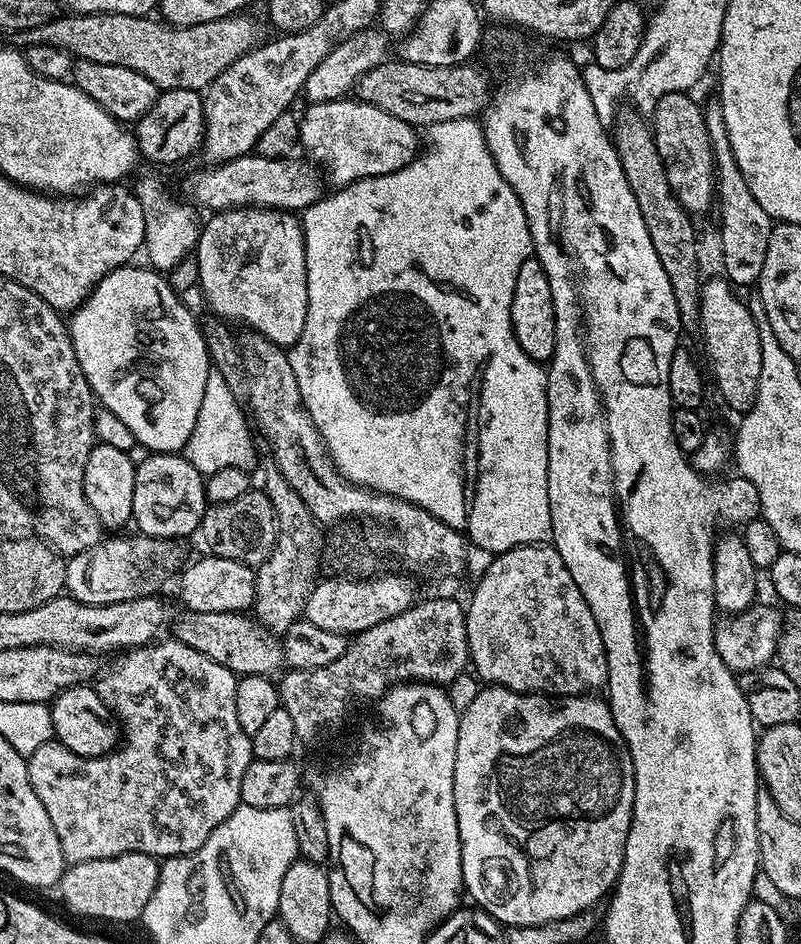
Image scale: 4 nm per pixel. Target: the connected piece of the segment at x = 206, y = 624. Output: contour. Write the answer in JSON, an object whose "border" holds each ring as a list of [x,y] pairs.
{"border":[[[187,610],[181,613],[181,616],[179,613],[170,625],[170,632],[174,639],[190,646],[190,650],[198,650],[198,654],[206,654],[206,658],[214,658],[214,662],[226,666],[230,671],[235,672],[237,677],[271,677],[285,667],[281,637],[277,633],[266,630],[266,626],[259,624],[251,615],[243,612],[202,614]]]}

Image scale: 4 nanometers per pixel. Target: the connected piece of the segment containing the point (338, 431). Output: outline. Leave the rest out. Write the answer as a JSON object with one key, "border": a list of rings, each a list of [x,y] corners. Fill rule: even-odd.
{"border":[[[469,118],[469,119],[467,119],[467,120],[451,120],[451,121],[450,121],[450,122],[442,122],[442,123],[441,123],[441,124],[433,124],[433,125],[431,125],[431,127],[429,127],[429,128],[428,128],[428,129],[427,129],[427,132],[428,132],[428,152],[425,152],[425,150],[424,150],[424,151],[421,151],[421,152],[420,152],[420,153],[419,153],[419,155],[417,155],[417,157],[416,157],[416,159],[415,159],[415,160],[412,160],[412,161],[411,161],[411,162],[410,162],[410,163],[409,163],[409,164],[408,164],[408,165],[407,165],[407,166],[406,166],[406,167],[404,167],[404,168],[402,168],[402,169],[399,169],[399,170],[397,170],[397,171],[396,171],[396,172],[394,172],[394,173],[388,173],[388,174],[386,174],[386,175],[385,175],[385,176],[376,176],[376,177],[366,177],[366,178],[365,178],[365,179],[364,179],[364,180],[358,180],[358,181],[354,181],[354,182],[353,182],[353,183],[352,183],[352,184],[348,184],[348,185],[346,185],[346,186],[344,186],[344,187],[337,187],[337,188],[336,188],[336,189],[335,189],[335,191],[333,191],[333,192],[334,192],[334,194],[333,194],[333,196],[328,196],[328,194],[324,194],[324,195],[321,195],[321,197],[320,197],[320,199],[318,199],[318,200],[315,200],[315,201],[314,201],[314,202],[313,202],[313,204],[311,204],[311,205],[310,205],[310,207],[309,207],[309,208],[305,208],[305,209],[303,209],[303,212],[302,212],[302,223],[303,223],[303,226],[304,226],[304,257],[305,257],[305,258],[306,258],[306,278],[307,278],[307,279],[308,279],[308,309],[307,309],[307,310],[306,310],[306,326],[305,326],[305,327],[304,327],[304,329],[303,329],[303,330],[302,330],[302,334],[301,334],[301,335],[300,335],[300,337],[299,337],[299,338],[298,338],[298,342],[297,342],[297,343],[296,343],[296,344],[293,344],[293,345],[292,345],[292,347],[291,347],[291,349],[290,349],[290,351],[289,351],[289,352],[288,352],[288,357],[289,357],[289,358],[290,358],[290,366],[294,366],[294,378],[298,378],[298,390],[302,390],[302,402],[303,402],[303,403],[304,403],[304,405],[305,405],[305,406],[306,406],[306,410],[307,410],[307,411],[308,411],[308,413],[309,413],[309,414],[310,414],[310,418],[311,418],[311,419],[312,419],[312,421],[313,421],[313,422],[314,422],[314,426],[315,426],[315,427],[316,427],[316,428],[317,428],[317,429],[318,429],[318,431],[319,431],[319,432],[320,432],[320,436],[321,436],[321,438],[322,438],[322,439],[323,439],[323,440],[324,440],[324,444],[325,444],[325,446],[326,446],[326,447],[328,447],[328,455],[329,455],[329,456],[331,456],[331,458],[332,458],[332,461],[333,461],[333,462],[334,462],[334,466],[335,466],[335,467],[336,467],[336,468],[337,468],[337,470],[338,470],[338,471],[340,471],[340,473],[341,473],[341,474],[343,474],[343,475],[344,475],[344,476],[345,476],[345,478],[346,478],[346,479],[347,479],[347,480],[348,480],[348,481],[350,481],[350,483],[352,483],[352,484],[357,484],[357,485],[358,485],[358,487],[360,487],[360,488],[371,488],[371,489],[372,489],[372,491],[374,491],[374,492],[384,492],[384,493],[386,493],[386,495],[387,495],[387,496],[397,496],[397,497],[398,497],[398,498],[402,498],[402,499],[403,499],[403,500],[405,500],[405,501],[406,501],[406,502],[410,502],[410,503],[411,503],[411,504],[417,504],[417,505],[418,505],[418,506],[422,506],[422,510],[426,510],[426,511],[427,511],[427,512],[429,512],[429,513],[430,513],[430,514],[434,514],[434,518],[438,518],[438,519],[439,519],[439,520],[441,520],[441,521],[442,521],[442,522],[446,522],[446,526],[450,526],[450,527],[451,527],[451,528],[453,528],[453,529],[454,529],[454,530],[458,530],[458,531],[459,531],[459,532],[462,532],[462,533],[464,533],[464,535],[465,535],[465,537],[467,537],[467,539],[468,539],[468,540],[469,540],[469,541],[471,541],[471,543],[472,543],[472,544],[473,544],[473,545],[475,545],[475,544],[474,544],[474,543],[476,543],[476,544],[477,544],[477,546],[478,546],[478,547],[480,547],[480,548],[481,548],[481,550],[482,550],[482,551],[484,551],[484,552],[488,552],[488,553],[487,553],[487,554],[499,554],[499,553],[501,553],[501,552],[509,552],[509,550],[510,550],[510,549],[511,549],[511,548],[520,548],[520,547],[521,547],[521,546],[523,546],[523,545],[524,545],[524,544],[546,544],[546,543],[549,543],[549,541],[551,541],[551,539],[552,539],[552,519],[551,519],[551,518],[550,518],[550,506],[549,506],[549,505],[548,505],[548,373],[547,373],[547,371],[546,371],[546,368],[545,368],[545,365],[544,365],[544,364],[543,364],[543,363],[541,363],[541,361],[539,361],[539,360],[532,360],[532,359],[530,359],[530,358],[529,358],[529,356],[528,356],[528,355],[526,355],[526,354],[525,354],[525,353],[524,353],[524,351],[523,351],[523,350],[522,350],[522,346],[518,346],[518,338],[514,338],[514,330],[513,330],[513,329],[512,329],[512,299],[513,299],[513,298],[514,298],[514,281],[516,281],[516,279],[518,279],[518,270],[519,270],[519,268],[520,268],[520,267],[521,267],[521,266],[522,266],[522,262],[526,262],[526,261],[527,261],[527,260],[528,260],[528,259],[530,259],[530,257],[531,257],[531,256],[532,256],[532,255],[533,255],[533,250],[532,250],[532,235],[531,235],[531,234],[530,234],[530,226],[529,226],[529,225],[528,225],[528,223],[527,223],[527,222],[526,222],[526,214],[525,214],[525,213],[524,213],[524,211],[523,211],[523,210],[522,210],[522,202],[521,202],[521,201],[520,201],[520,199],[519,199],[519,198],[518,198],[518,194],[514,194],[514,190],[513,190],[513,189],[512,189],[512,188],[511,188],[511,187],[510,187],[510,186],[509,186],[509,185],[508,185],[508,183],[507,183],[507,182],[506,182],[506,178],[502,178],[502,174],[501,174],[501,173],[500,173],[500,171],[499,171],[499,170],[498,170],[498,166],[497,166],[497,165],[496,165],[496,163],[495,163],[495,162],[494,162],[494,158],[493,158],[493,157],[492,157],[492,155],[491,155],[491,154],[490,154],[490,150],[489,150],[489,149],[488,149],[488,147],[487,147],[487,146],[486,146],[486,138],[485,138],[485,137],[484,137],[484,129],[483,129],[483,127],[481,127],[481,125],[480,125],[480,124],[479,124],[479,123],[477,123],[477,121],[476,121],[476,120],[475,120],[475,119],[472,119],[472,118]]]}

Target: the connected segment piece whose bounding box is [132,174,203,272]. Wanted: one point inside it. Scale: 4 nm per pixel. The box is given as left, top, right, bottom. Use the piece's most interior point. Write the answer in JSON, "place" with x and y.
{"place":[171,231]}

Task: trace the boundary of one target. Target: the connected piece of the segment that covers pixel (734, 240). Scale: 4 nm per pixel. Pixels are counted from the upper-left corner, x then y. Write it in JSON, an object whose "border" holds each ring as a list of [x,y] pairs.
{"border":[[[712,98],[709,104],[703,105],[703,109],[706,130],[710,130],[712,163],[716,165],[718,208],[720,204],[720,260],[728,271],[727,279],[733,285],[755,285],[762,274],[762,266],[766,263],[766,246],[770,246],[774,221],[766,214],[766,210],[762,210],[762,206],[758,206],[758,198],[750,194],[750,186],[746,186],[746,178],[742,178],[742,170],[738,170],[738,162],[734,158],[726,130],[724,108],[719,99]]]}

